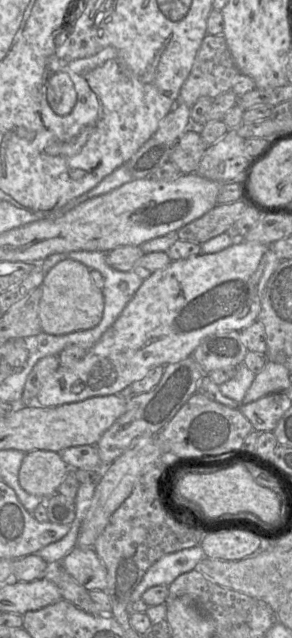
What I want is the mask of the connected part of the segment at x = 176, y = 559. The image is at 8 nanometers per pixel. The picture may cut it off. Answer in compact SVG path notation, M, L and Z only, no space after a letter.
M200 545L162 556L146 571L131 600L138 601L153 586L169 586L181 574L194 570L203 558L206 556Z

